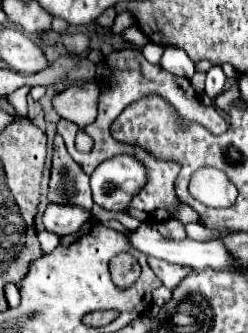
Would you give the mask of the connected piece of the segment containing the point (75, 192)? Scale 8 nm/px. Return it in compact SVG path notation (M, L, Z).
M55 134L55 140L53 140L53 166L51 166L47 198L49 202L75 204L85 210L93 208L89 176L81 170L81 166L77 166L77 162L73 162L59 134Z

